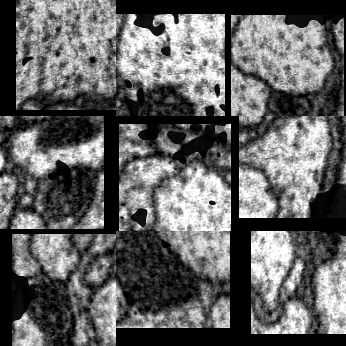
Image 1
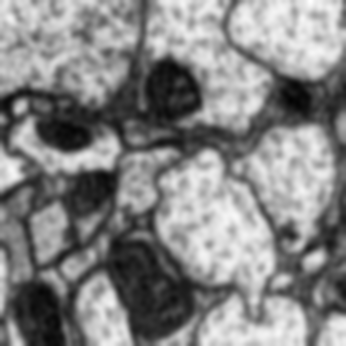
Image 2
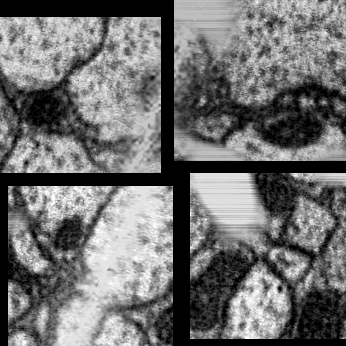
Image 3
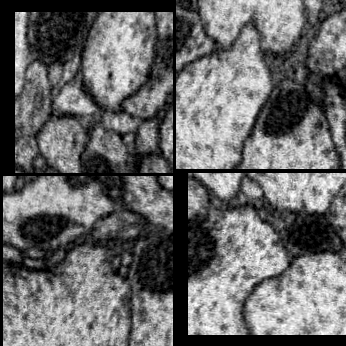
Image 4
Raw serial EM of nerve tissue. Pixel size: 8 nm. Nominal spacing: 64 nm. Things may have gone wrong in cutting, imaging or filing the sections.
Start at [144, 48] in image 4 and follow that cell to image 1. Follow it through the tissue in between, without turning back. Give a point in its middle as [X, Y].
[115, 322]

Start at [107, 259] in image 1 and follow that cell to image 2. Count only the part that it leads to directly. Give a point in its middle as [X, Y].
[75, 265]

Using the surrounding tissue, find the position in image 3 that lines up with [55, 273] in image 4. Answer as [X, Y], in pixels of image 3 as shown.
[291, 78]

